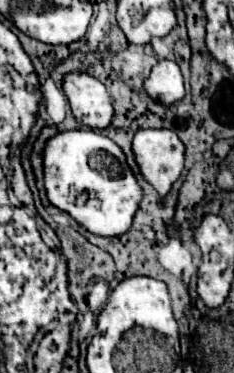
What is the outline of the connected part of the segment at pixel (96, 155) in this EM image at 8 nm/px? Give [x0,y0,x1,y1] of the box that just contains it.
[43,128,141,236]

